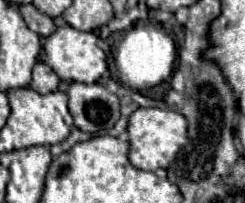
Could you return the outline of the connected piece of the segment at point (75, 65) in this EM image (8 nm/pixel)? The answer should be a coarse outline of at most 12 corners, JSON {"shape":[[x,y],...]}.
{"shape":[[62,25],[46,63],[62,81],[96,83],[108,69],[94,33]]}

